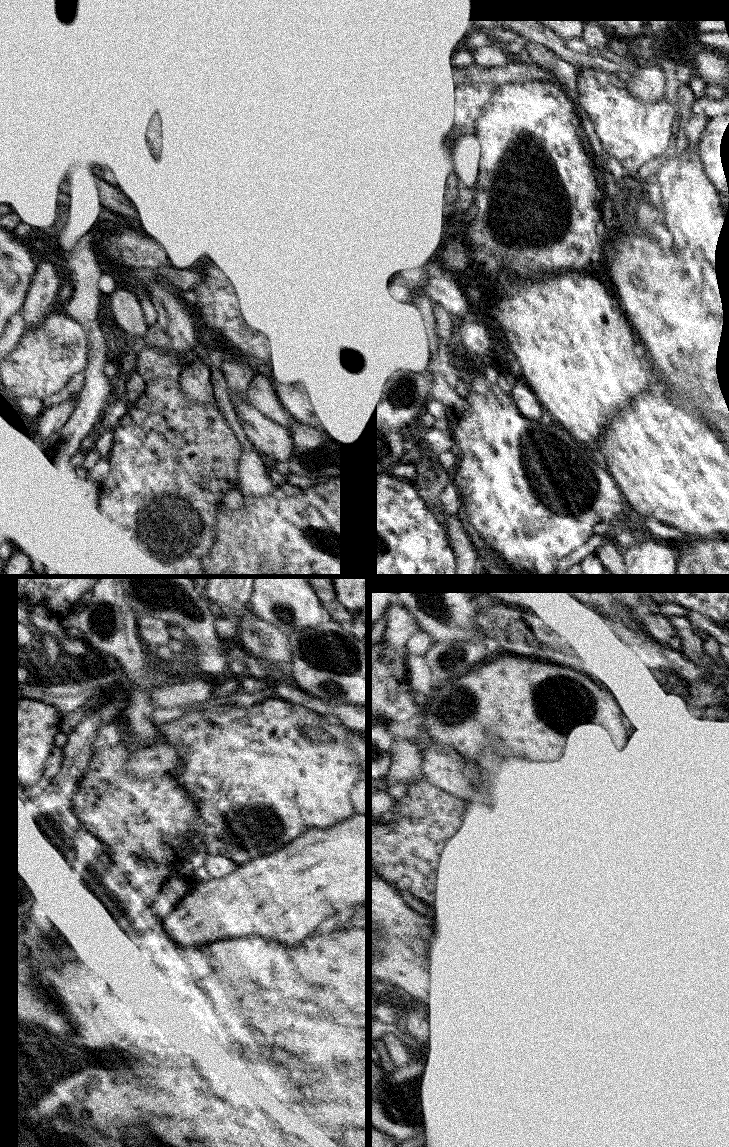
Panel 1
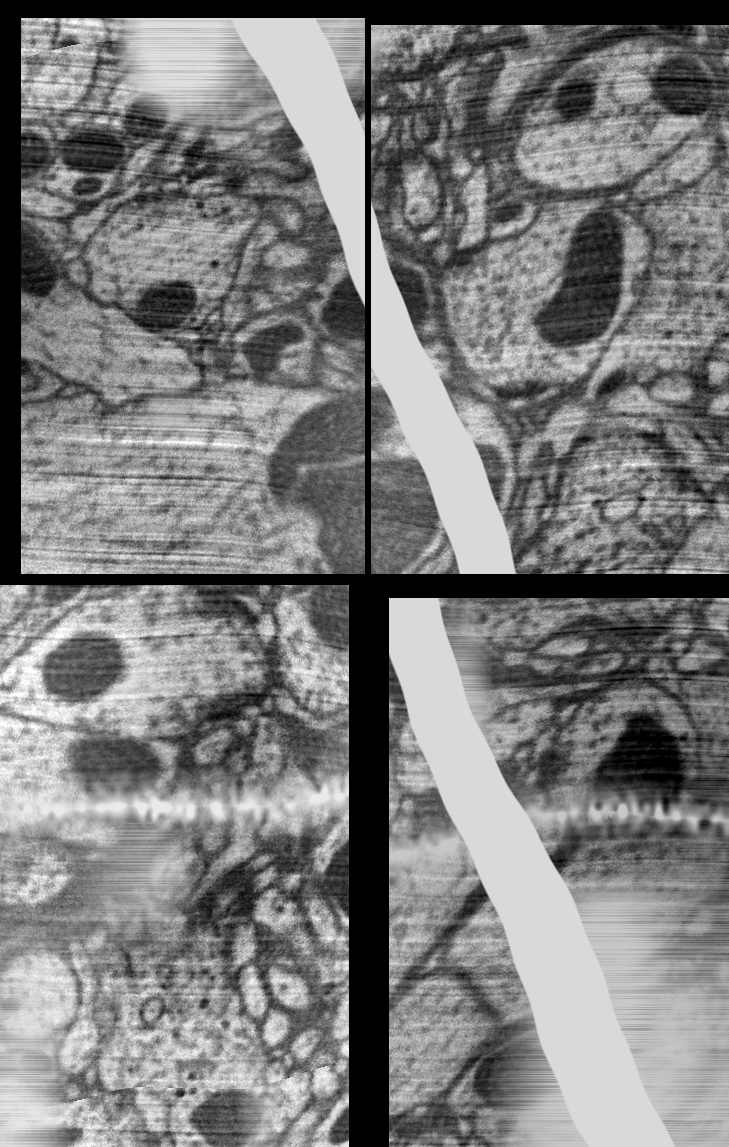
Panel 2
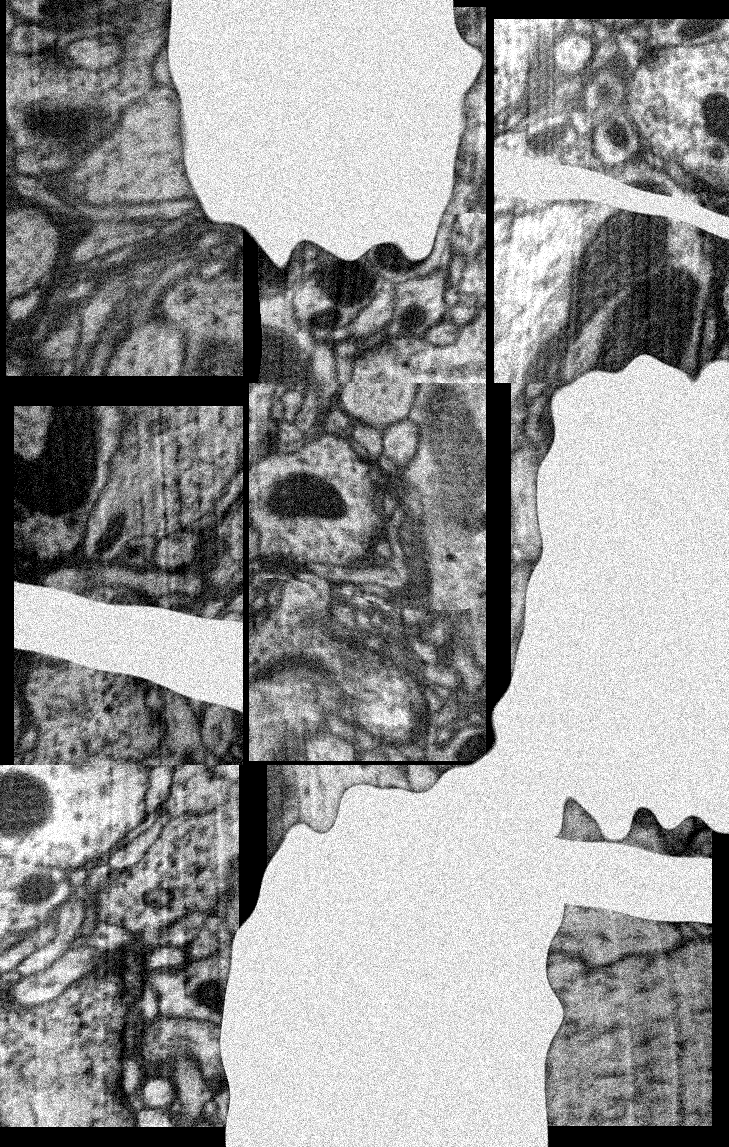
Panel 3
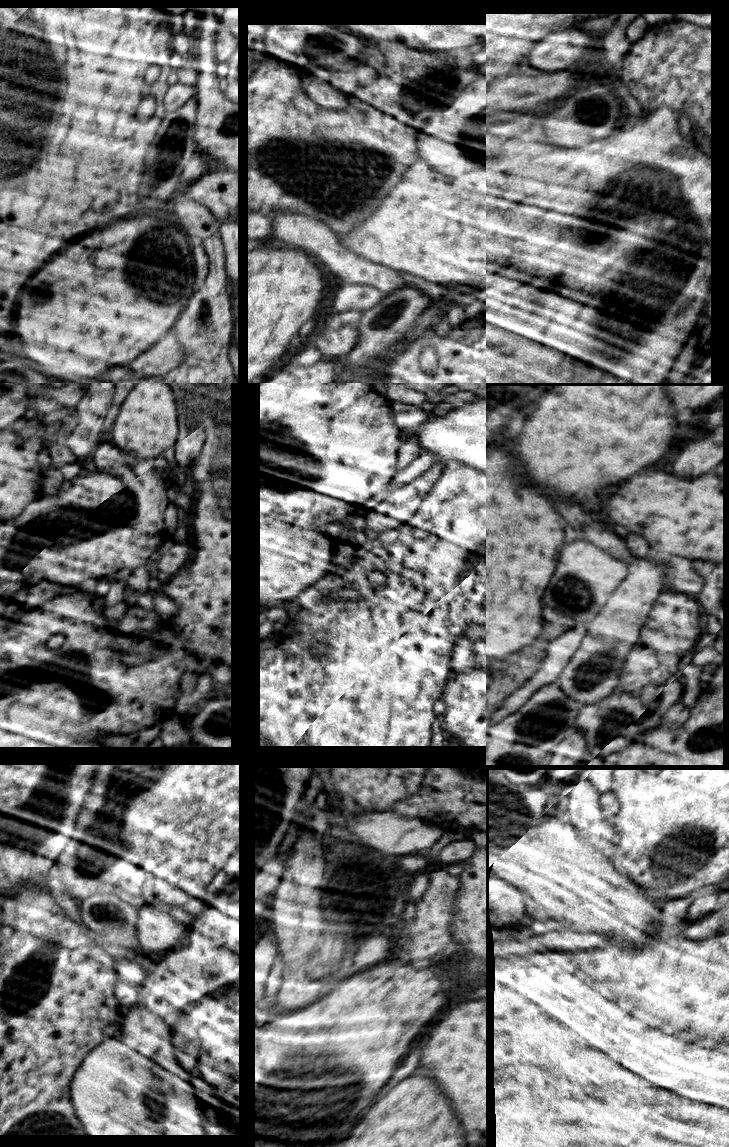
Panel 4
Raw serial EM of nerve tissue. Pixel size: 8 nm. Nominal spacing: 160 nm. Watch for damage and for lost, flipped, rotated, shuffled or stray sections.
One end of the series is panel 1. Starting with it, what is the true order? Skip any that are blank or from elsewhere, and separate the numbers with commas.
1, 2, 3, 4

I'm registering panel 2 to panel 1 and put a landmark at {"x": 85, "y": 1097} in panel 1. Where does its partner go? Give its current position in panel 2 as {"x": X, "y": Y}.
{"x": 279, "y": 535}

